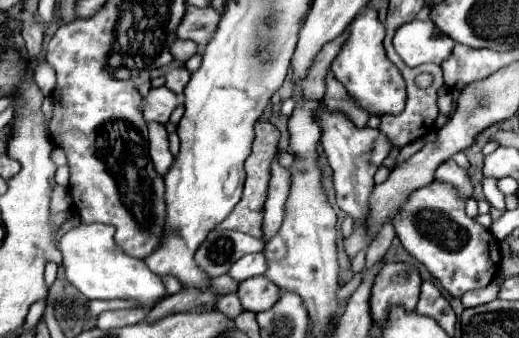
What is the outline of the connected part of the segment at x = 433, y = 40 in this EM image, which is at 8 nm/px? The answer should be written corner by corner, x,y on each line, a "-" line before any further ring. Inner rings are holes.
414,20
404,24
394,36
394,48
410,68
428,62
442,64
452,54
454,46
456,42
440,32
432,20

